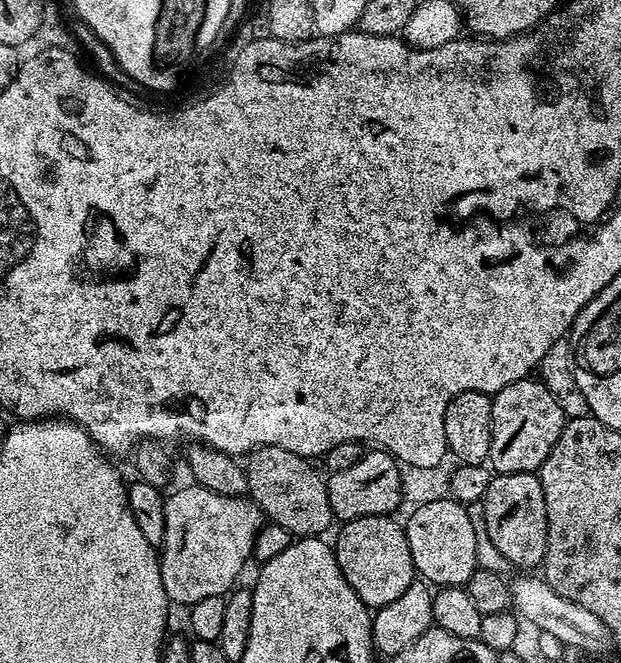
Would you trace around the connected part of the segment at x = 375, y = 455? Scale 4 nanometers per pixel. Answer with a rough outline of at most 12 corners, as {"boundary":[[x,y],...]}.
{"boundary":[[383,450],[327,477],[343,522],[395,513],[401,465]]}

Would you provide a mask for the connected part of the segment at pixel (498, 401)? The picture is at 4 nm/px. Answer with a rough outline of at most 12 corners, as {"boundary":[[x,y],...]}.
{"boundary":[[525,378],[492,396],[487,463],[536,472],[566,418]]}

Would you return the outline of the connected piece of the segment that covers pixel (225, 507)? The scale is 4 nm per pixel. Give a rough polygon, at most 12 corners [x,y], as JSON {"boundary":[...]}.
{"boundary":[[178,489],[158,555],[173,605],[231,593],[266,520],[247,495]]}

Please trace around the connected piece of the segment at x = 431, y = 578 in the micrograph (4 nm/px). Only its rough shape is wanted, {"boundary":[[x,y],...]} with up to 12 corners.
{"boundary":[[417,503],[406,531],[417,573],[467,585],[477,569],[467,507]]}

